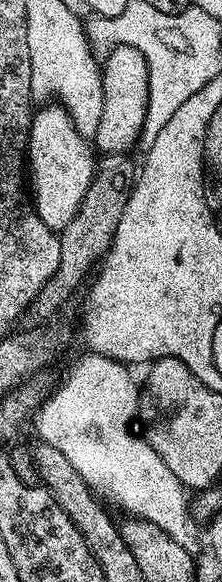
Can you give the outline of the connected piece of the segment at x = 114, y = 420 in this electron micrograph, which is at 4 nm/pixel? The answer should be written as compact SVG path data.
M89 352L87 356L69 371L68 378L45 401L43 398L39 402L34 413L36 433L40 436L37 438L43 444L54 447L54 451L62 451L62 455L70 459L74 471L82 475L94 494L101 498L109 497L118 508L133 513L133 518L156 524L165 531L171 530L171 525L186 528L190 522L190 497L184 485L176 478L174 471L162 463L154 447L150 447L137 434L137 438L132 434L132 421L134 425L140 404L140 389L138 381L132 378L133 370L123 361L115 361L97 353Z

